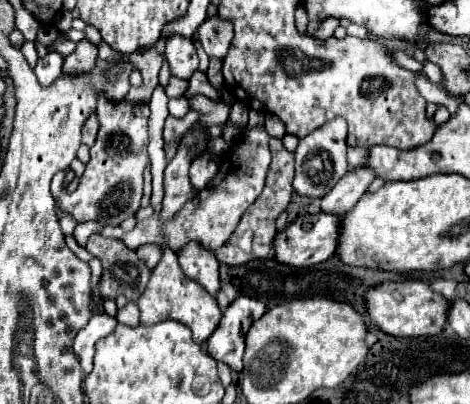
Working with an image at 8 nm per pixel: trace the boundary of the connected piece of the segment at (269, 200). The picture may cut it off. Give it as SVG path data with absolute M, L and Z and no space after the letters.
M270 138L270 150L272 150L272 164L268 170L268 178L266 178L266 188L260 194L260 198L254 202L254 206L250 206L246 210L246 214L242 216L238 228L234 230L234 234L230 236L230 240L226 244L222 244L218 250L214 250L216 258L228 266L240 266L246 264L254 258L266 258L270 254L272 248L272 240L276 236L276 218L286 210L294 188L292 188L292 180L294 180L294 152L288 152L282 144L282 140L278 138Z

